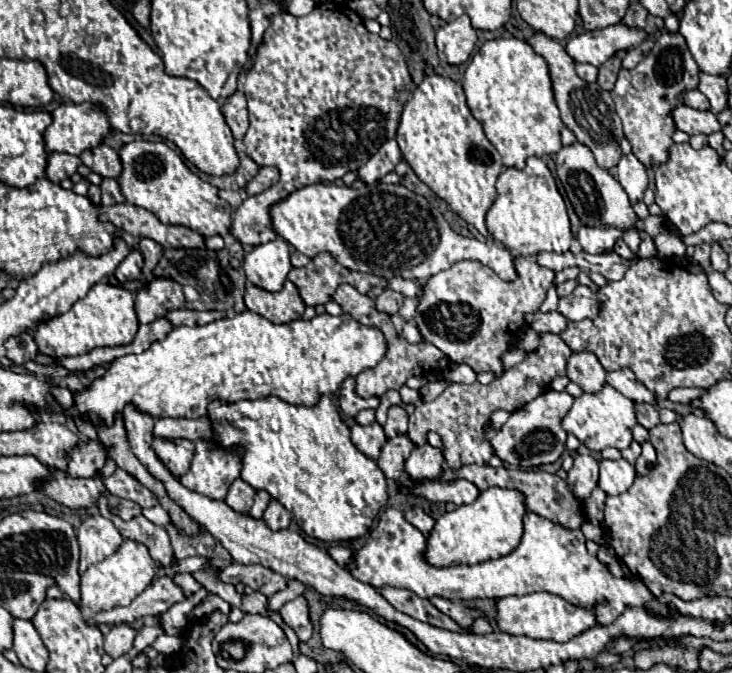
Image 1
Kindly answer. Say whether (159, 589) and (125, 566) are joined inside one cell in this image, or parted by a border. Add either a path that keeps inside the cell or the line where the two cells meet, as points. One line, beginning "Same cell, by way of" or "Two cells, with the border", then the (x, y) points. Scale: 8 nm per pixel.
Two cells, with the border (92, 614), (112, 610), (112, 608), (129, 606), (157, 577)

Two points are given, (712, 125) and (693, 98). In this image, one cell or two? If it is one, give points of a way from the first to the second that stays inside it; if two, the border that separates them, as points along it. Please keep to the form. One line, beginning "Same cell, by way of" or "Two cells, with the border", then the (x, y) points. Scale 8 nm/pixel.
Two cells, with the border (684, 103), (686, 106), (690, 106), (690, 108), (695, 108), (696, 110), (704, 111), (710, 109)

